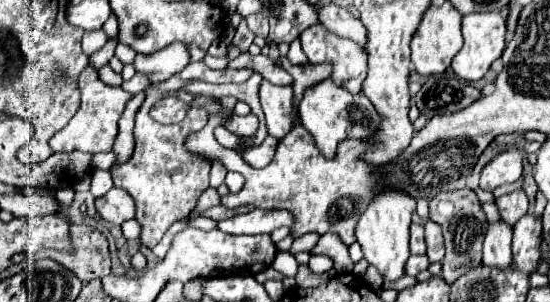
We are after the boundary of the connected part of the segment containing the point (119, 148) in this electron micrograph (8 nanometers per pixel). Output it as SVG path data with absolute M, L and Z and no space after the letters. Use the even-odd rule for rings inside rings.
M141 91L139 95L135 95L135 97L127 103L127 107L125 107L121 119L119 119L119 135L117 135L115 145L113 145L115 163L125 163L125 161L129 161L131 155L133 155L133 149L135 149L133 125L135 125L135 115L137 115L137 111L139 111L139 107L141 107L143 101L145 101L145 93Z

